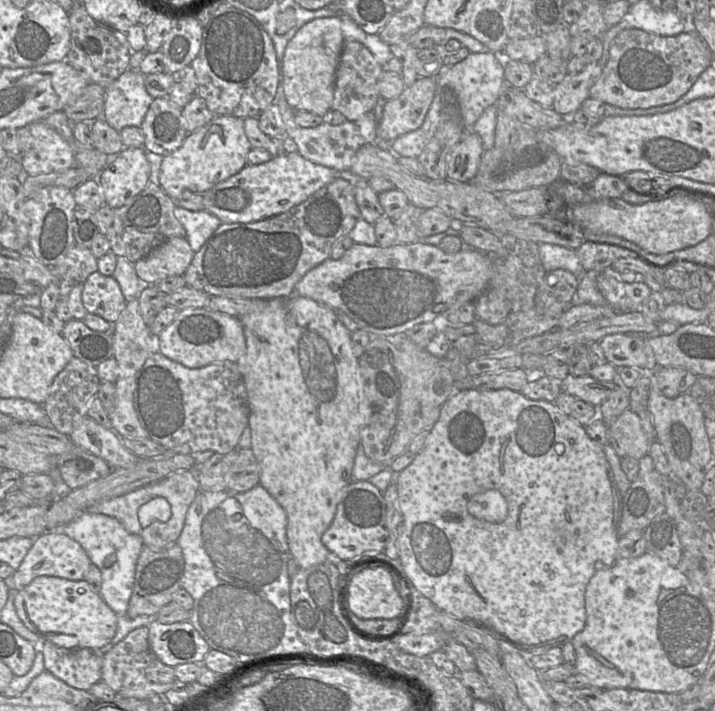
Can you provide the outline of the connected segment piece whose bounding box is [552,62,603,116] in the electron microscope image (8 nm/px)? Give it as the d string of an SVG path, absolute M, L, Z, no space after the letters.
M590 62L581 72L576 74L568 73L564 79L554 85L554 102L552 109L562 116L569 116L581 108L582 103L590 97L590 88L601 76L603 66L599 62Z

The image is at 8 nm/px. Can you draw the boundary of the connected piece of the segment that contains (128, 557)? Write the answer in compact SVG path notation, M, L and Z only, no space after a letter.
M89 512L80 514L75 520L61 526L57 531L78 542L92 564L101 571L102 583L98 592L117 616L117 631L111 645L120 642L132 630L138 627L148 627L155 620L155 616L141 615L132 619L127 614L133 590L136 563L144 548L140 536L127 531L121 522L112 516Z

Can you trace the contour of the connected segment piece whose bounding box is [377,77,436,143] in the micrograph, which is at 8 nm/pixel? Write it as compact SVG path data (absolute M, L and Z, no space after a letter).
M425 77L406 86L395 99L385 101L377 138L391 143L423 124L436 94L436 80Z

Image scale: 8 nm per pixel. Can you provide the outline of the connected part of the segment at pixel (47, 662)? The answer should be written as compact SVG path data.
M44 642L44 668L69 686L88 691L101 681L104 652L105 649L64 648Z

